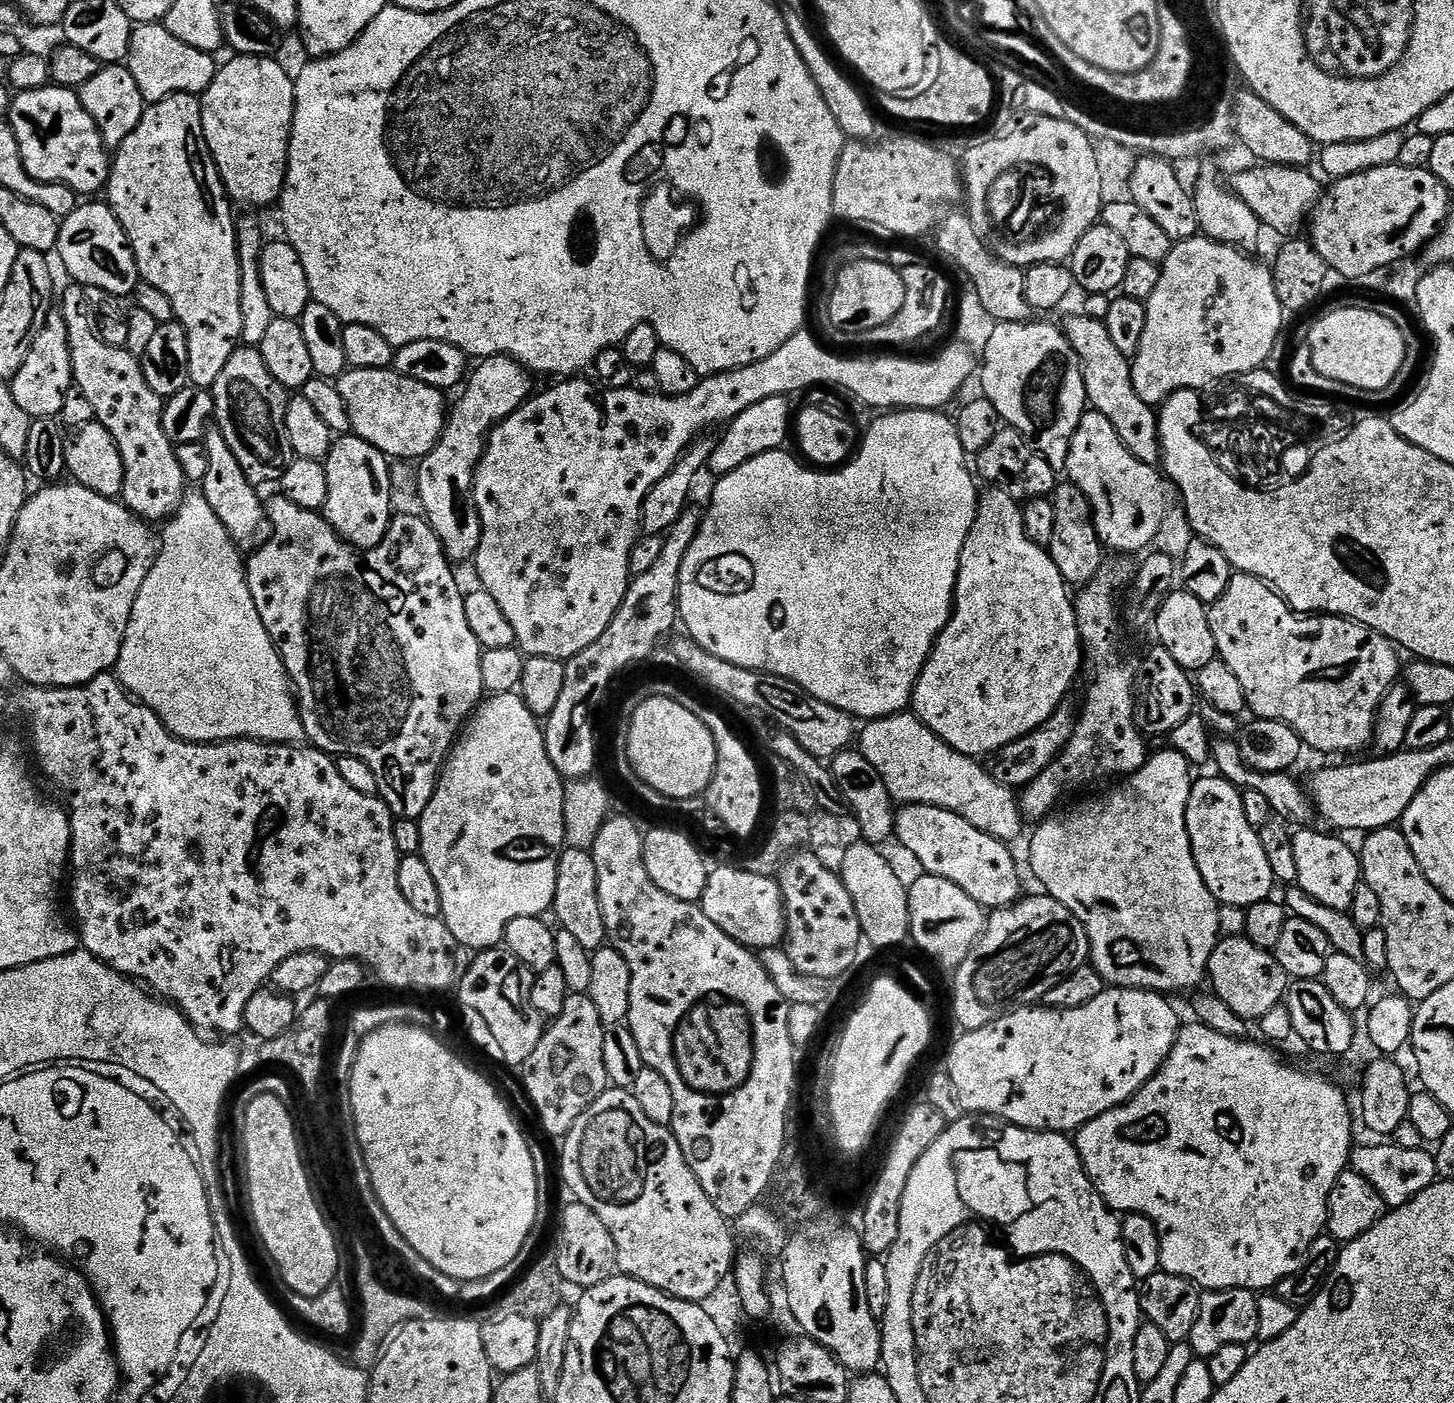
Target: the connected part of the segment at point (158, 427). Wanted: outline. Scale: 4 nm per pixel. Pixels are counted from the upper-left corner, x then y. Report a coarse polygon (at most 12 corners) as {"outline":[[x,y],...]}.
{"outline":[[65,290],[75,387],[122,454],[122,503],[167,521],[186,481],[165,401]]}

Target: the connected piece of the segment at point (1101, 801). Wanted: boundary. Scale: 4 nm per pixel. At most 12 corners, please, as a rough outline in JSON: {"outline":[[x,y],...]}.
{"outline":[[1153,751],[1035,825],[1028,860],[1105,985],[1205,983],[1222,905],[1193,769]]}

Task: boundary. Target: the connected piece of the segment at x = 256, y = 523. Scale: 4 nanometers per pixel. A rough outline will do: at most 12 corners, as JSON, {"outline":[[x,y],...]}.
{"outline":[[219,430],[202,495],[239,547],[255,549],[266,532],[266,504]]}

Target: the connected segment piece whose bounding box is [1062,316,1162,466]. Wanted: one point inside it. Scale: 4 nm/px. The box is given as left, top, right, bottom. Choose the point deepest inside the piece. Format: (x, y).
(1107, 372)

